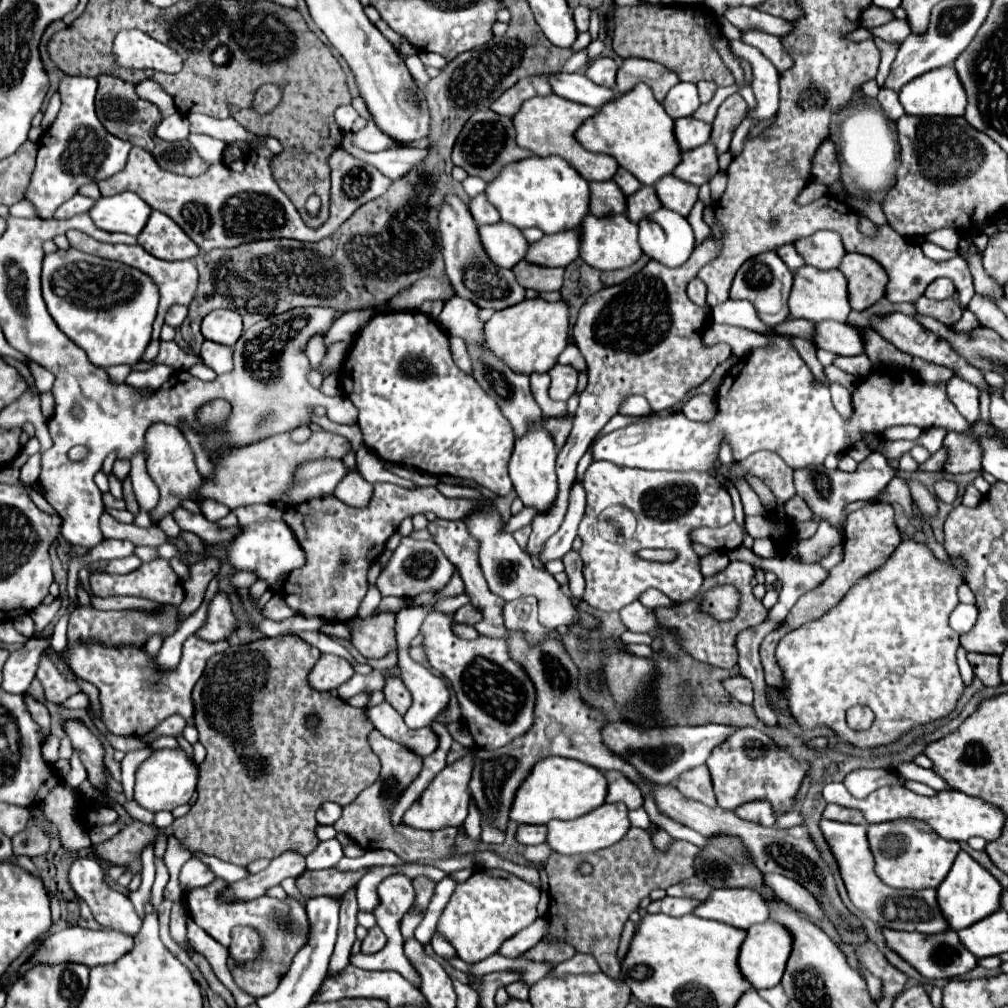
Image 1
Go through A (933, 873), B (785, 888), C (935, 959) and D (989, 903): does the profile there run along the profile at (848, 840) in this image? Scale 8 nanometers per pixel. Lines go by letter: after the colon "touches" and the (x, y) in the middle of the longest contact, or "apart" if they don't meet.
A: touches (880, 878)
B: apart
C: touches (915, 931)
D: touches (940, 910)

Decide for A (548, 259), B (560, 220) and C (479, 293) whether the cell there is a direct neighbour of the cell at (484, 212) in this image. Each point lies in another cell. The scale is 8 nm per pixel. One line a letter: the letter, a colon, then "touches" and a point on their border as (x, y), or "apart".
A: apart
B: touches (492, 204)
C: touches (471, 214)

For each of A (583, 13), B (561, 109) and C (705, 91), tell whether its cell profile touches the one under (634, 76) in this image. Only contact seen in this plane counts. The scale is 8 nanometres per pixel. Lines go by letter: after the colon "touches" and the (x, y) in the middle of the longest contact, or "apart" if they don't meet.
A: apart
B: apart
C: apart

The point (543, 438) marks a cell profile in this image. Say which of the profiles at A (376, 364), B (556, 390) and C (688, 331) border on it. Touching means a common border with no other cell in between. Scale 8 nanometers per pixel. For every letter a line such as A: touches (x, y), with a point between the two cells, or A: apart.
A: touches (508, 466)
B: apart
C: touches (557, 484)

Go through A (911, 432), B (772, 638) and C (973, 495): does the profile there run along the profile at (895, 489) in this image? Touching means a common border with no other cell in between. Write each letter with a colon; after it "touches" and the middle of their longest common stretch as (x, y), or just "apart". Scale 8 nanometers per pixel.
A: apart
B: touches (885, 502)
C: apart

